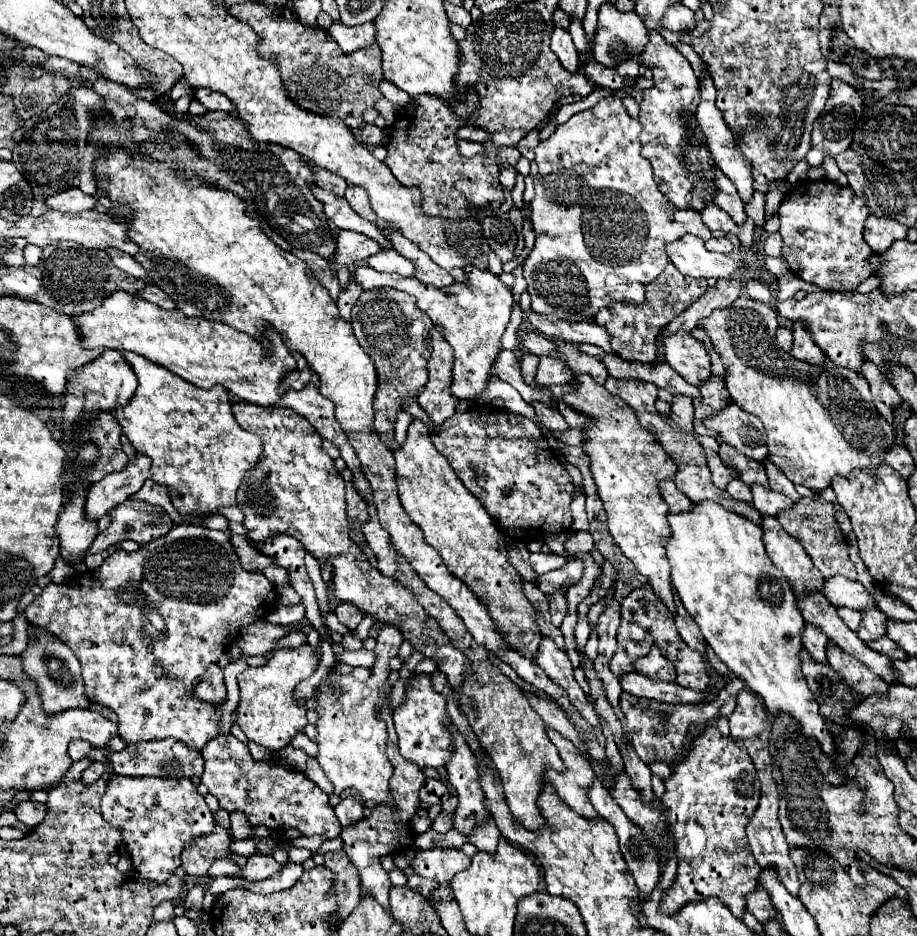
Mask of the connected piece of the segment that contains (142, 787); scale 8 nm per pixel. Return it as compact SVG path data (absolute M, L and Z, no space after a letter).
M114 776L108 782L108 788L102 796L100 812L102 812L102 818L108 824L120 828L122 840L128 848L134 870L142 878L148 878L156 884L164 884L164 880L174 876L174 870L182 866L180 854L182 854L184 844L194 844L194 840L198 840L200 836L206 836L208 832L212 832L212 828L216 828L214 814L210 812L208 804L204 802L204 796L200 796L196 792L196 786L188 778L168 778L168 780L164 780L164 778L152 778L152 776L144 776L144 778Z

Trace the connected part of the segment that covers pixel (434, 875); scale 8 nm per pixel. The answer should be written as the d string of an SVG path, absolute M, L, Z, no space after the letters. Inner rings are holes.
M432 848L418 852L412 862L418 876L424 876L438 884L450 882L452 876L468 868L468 864L470 858L462 850L448 850L448 848Z

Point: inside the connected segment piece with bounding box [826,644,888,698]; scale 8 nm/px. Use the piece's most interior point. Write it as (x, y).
(857, 676)

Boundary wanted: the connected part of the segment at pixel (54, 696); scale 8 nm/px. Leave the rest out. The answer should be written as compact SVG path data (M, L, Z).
M40 628L38 642L34 646L28 646L22 652L24 666L28 666L28 674L38 684L38 696L42 700L42 710L48 716L60 714L70 708L88 708L90 700L84 696L84 682L80 676L80 662L72 654L68 646L58 642L52 634L48 634L44 628Z

